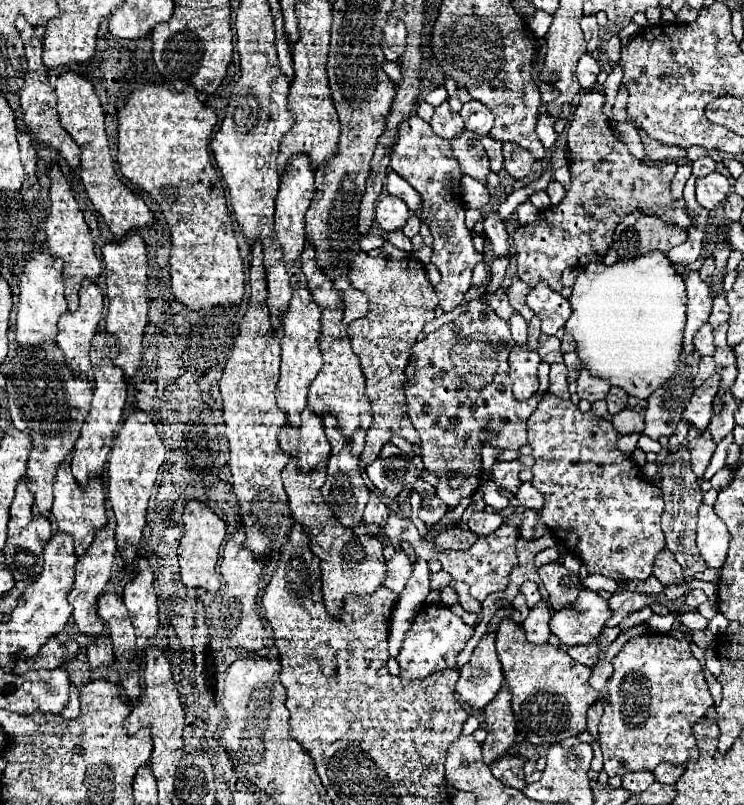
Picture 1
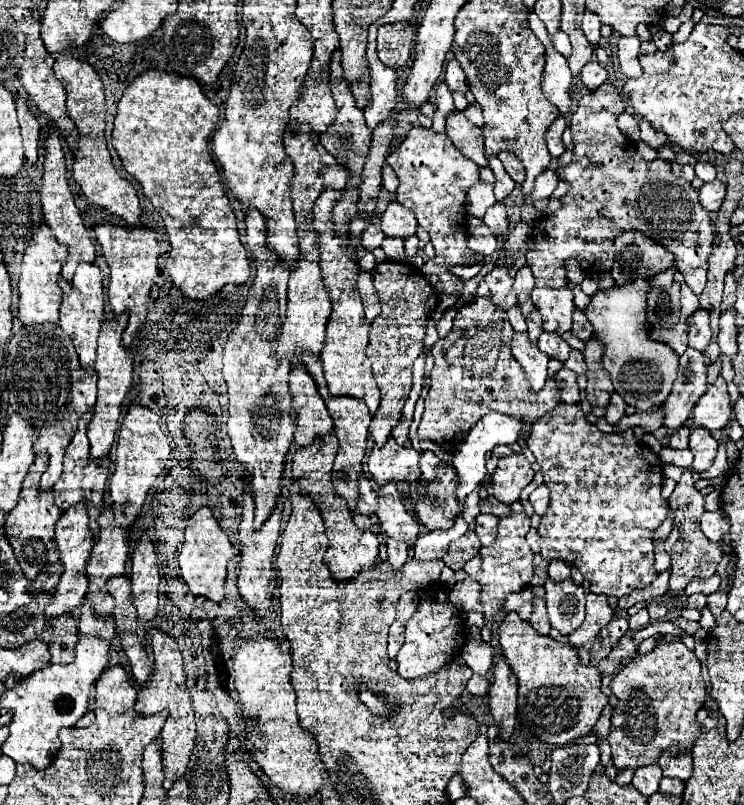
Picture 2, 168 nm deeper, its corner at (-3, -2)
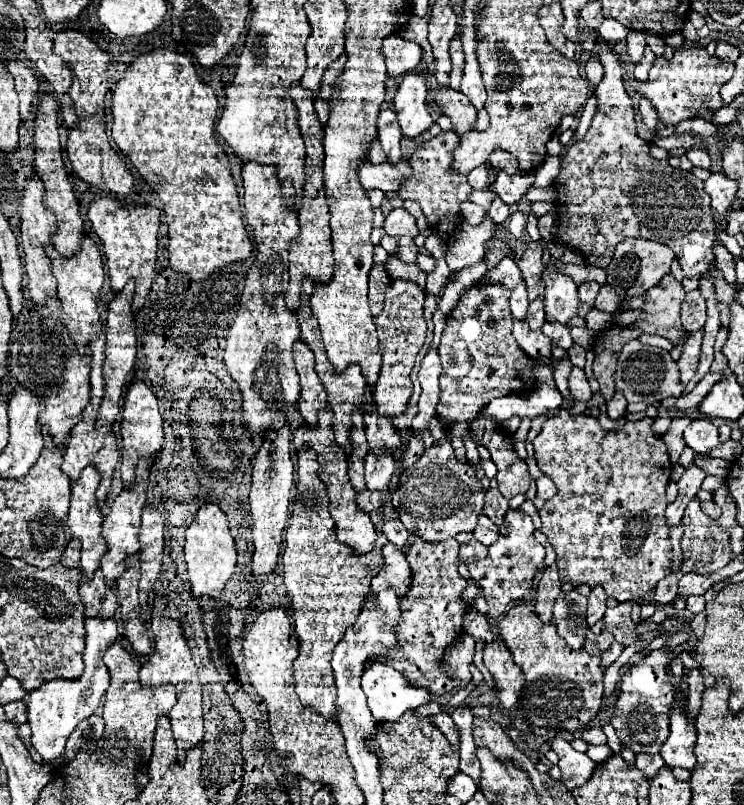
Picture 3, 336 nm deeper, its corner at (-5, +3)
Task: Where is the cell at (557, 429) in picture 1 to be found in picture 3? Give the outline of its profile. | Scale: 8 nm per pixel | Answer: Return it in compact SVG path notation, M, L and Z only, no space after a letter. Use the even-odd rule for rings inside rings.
M566 408L546 418L540 434L534 438L538 468L552 478L558 492L546 500L538 512L542 518L540 532L556 550L556 564L562 582L604 586L608 598L626 602L640 598L670 574L670 530L664 520L666 486L670 482L670 456L662 436L648 424L648 417L636 422L627 420L619 430L602 430L596 418L570 414Z

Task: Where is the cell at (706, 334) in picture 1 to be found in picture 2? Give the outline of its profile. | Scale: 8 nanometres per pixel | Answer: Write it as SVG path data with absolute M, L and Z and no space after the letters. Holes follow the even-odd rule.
M696 309L688 323L688 345L698 351L704 351L710 339L712 339L710 313L706 309Z

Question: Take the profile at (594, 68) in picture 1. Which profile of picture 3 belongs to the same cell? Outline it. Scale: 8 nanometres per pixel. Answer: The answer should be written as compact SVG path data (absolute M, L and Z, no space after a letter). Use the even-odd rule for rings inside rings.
M594 58L584 64L584 72L586 72L586 76L588 76L588 80L590 80L592 84L600 84L600 80L602 80L602 76L604 76L604 70L602 70L600 62L594 60Z

